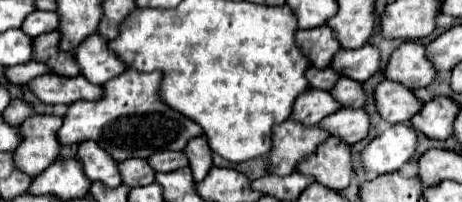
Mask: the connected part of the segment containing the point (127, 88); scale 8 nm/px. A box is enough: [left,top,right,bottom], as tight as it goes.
[57,70,203,162]

